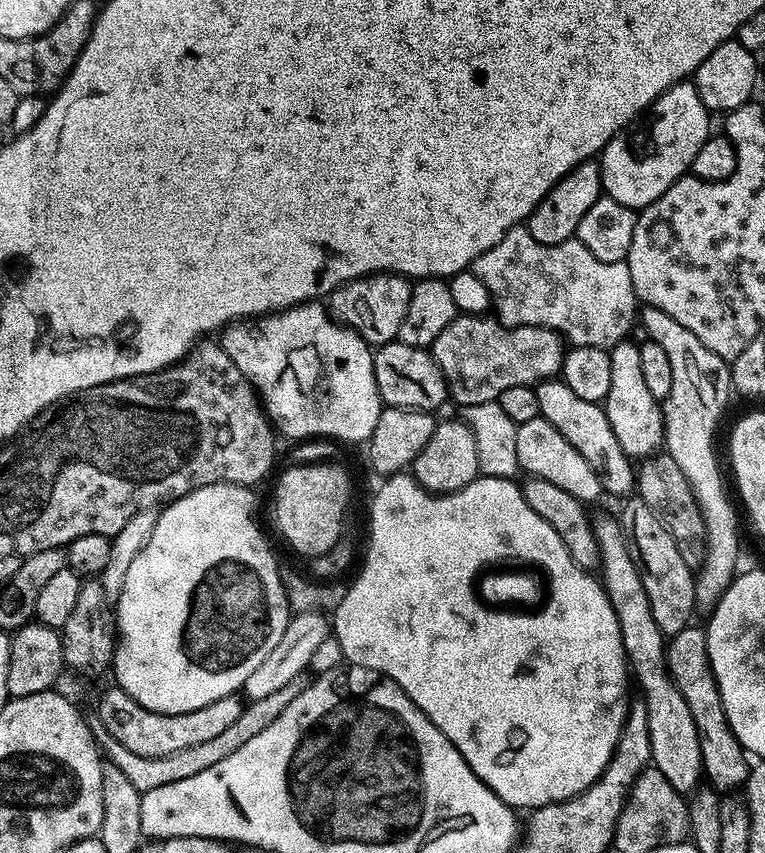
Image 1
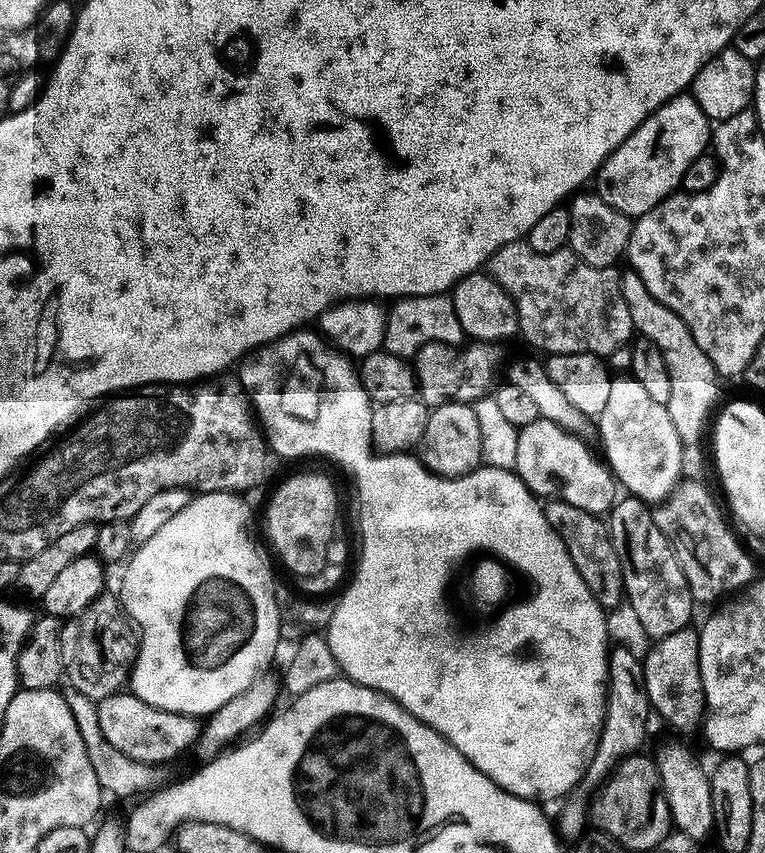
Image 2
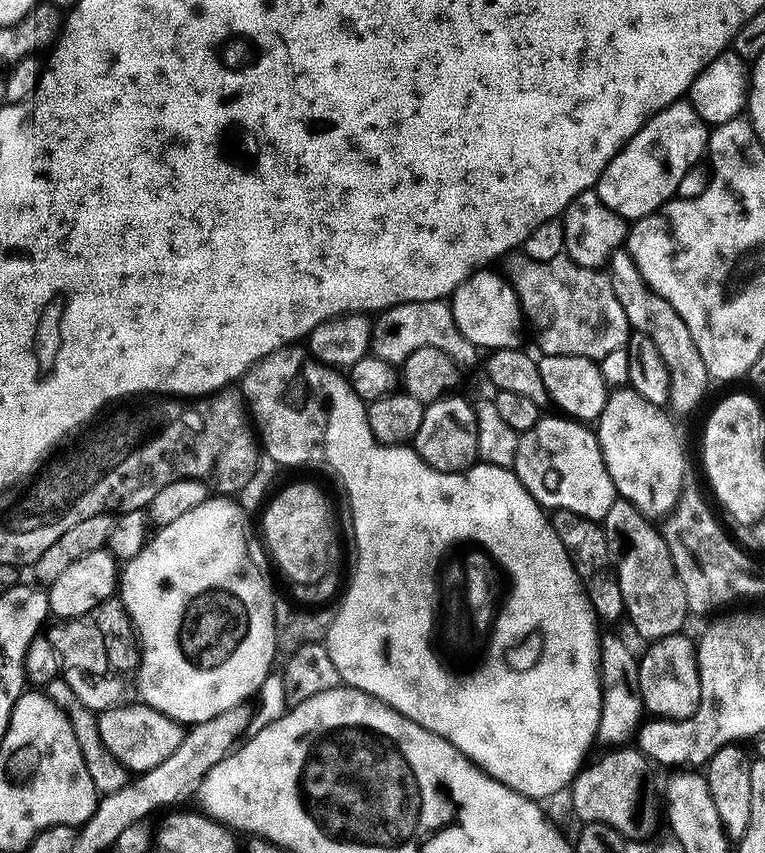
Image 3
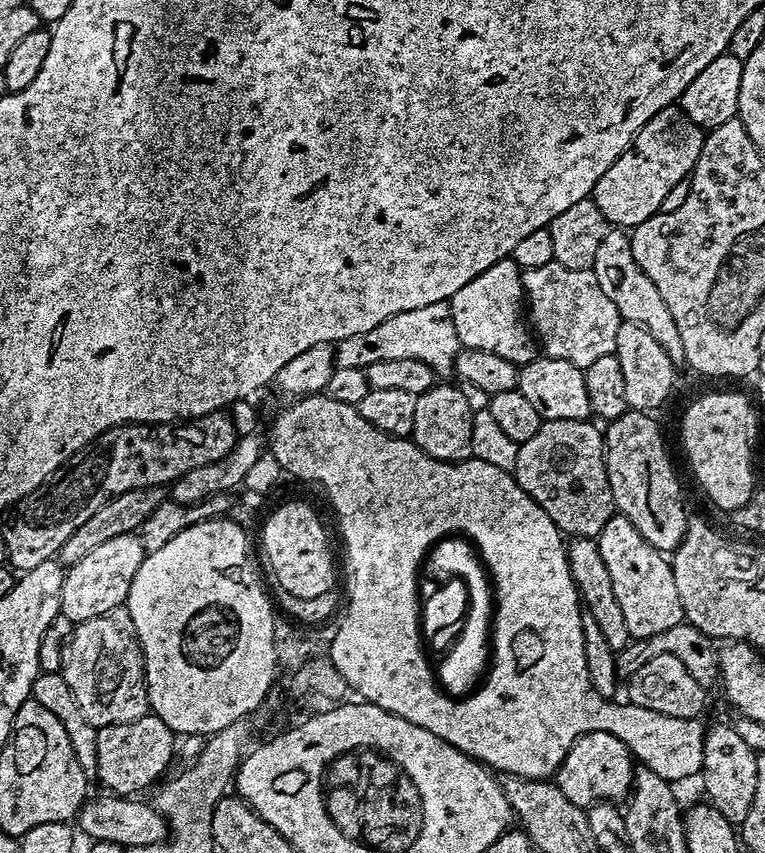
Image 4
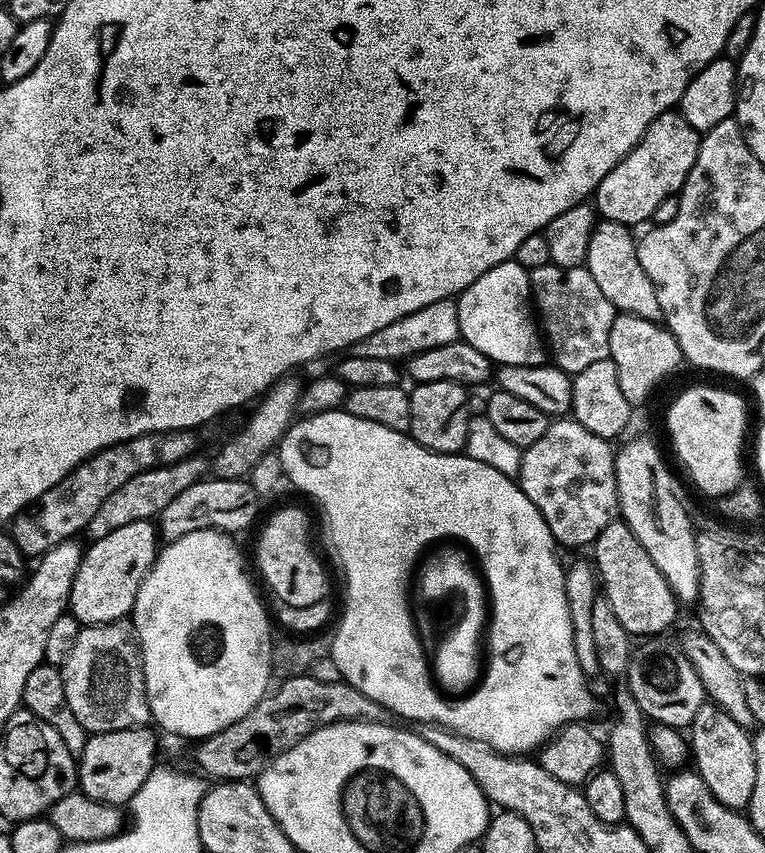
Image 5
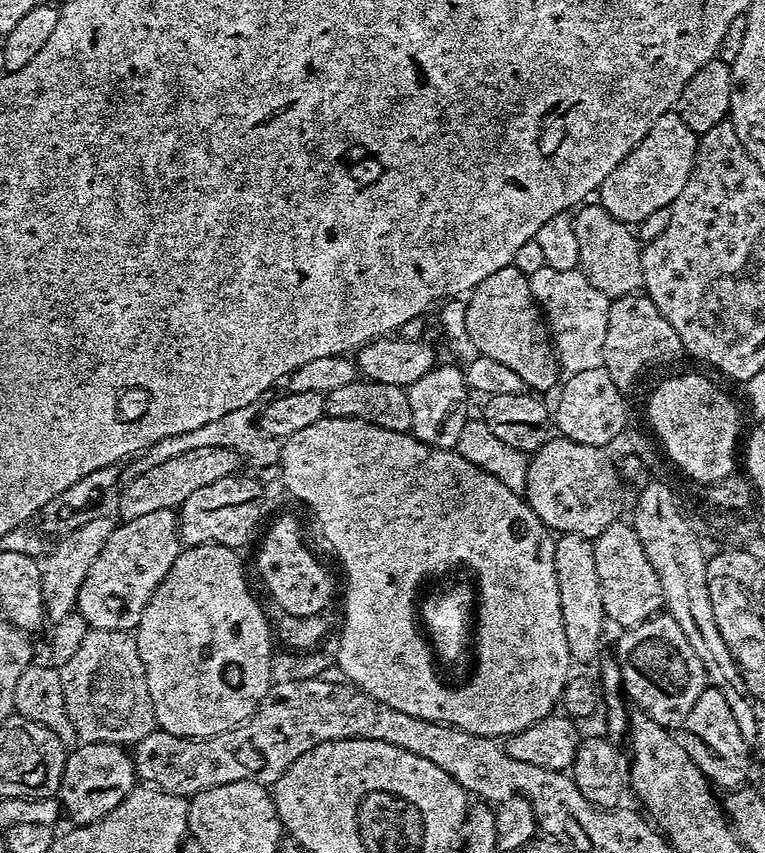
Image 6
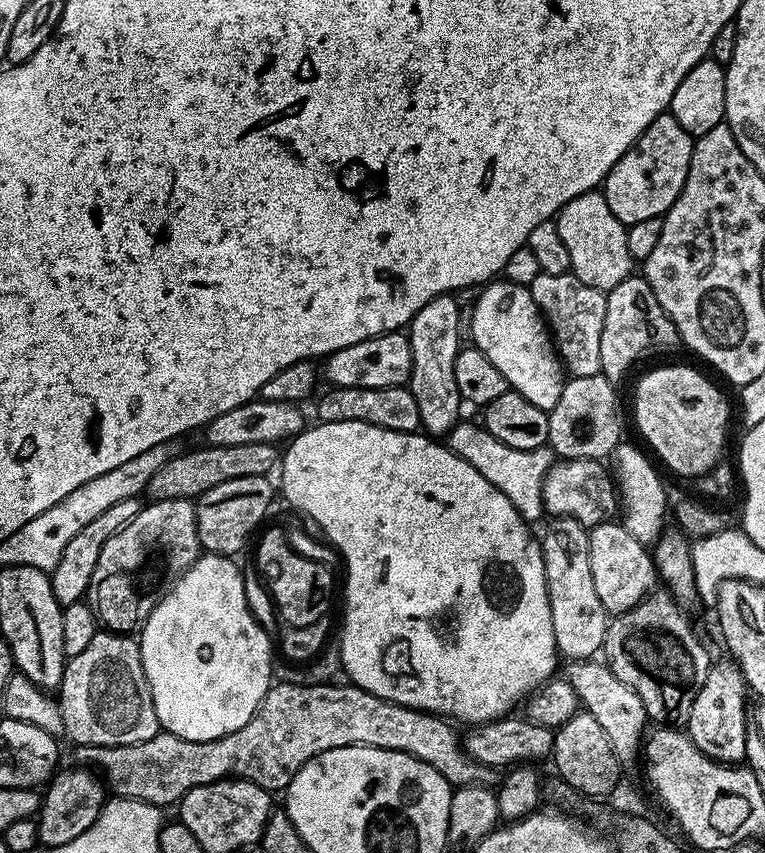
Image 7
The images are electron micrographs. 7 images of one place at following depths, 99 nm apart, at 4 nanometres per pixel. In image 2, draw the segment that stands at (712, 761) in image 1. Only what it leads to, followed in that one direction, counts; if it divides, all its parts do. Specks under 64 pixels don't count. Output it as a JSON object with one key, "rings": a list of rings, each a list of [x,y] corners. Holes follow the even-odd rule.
{"rings":[[[689,626],[674,634],[659,637],[649,647],[644,661],[644,685],[651,711],[676,728],[692,728],[701,723],[704,703],[705,673],[702,671],[702,645],[699,631]]]}

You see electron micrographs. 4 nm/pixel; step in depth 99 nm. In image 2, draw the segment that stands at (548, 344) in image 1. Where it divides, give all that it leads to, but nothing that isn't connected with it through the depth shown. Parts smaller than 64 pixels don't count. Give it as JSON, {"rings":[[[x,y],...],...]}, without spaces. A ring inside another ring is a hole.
{"rings":[[[468,342],[460,347],[442,343],[422,346],[414,357],[419,399],[437,408],[443,404],[473,405],[489,395],[497,383],[496,371],[500,368],[500,352],[496,348],[499,347],[492,342]]]}

